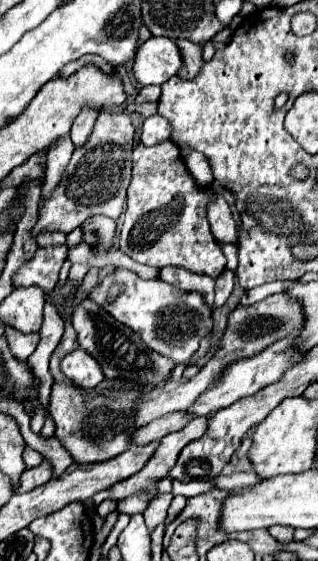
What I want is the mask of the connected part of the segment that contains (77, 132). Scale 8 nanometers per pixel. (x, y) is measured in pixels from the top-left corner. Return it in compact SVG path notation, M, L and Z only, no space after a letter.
M83 109L77 115L77 119L75 119L73 127L71 127L71 141L73 141L75 147L83 147L87 143L89 135L93 131L95 119L97 119L97 111L93 111L93 109Z

